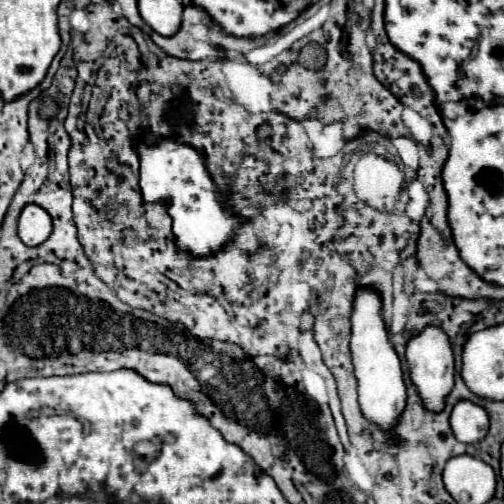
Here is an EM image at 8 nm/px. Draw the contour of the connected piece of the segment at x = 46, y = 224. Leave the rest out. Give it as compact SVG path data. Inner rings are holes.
M25 205L17 221L19 239L29 245L41 245L51 235L51 217L39 205Z

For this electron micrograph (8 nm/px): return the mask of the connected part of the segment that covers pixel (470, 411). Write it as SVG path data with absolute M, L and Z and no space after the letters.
M465 399L457 401L457 405L449 415L449 423L455 439L463 443L481 441L489 429L487 411L481 405L475 405L473 401L465 401Z

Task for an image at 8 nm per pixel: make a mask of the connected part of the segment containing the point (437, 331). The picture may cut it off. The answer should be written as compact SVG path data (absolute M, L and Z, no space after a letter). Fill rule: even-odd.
M425 327L425 331L421 331L421 335L415 335L405 349L407 355L407 363L409 363L409 371L411 371L411 381L417 387L419 395L423 397L427 409L431 411L441 411L445 405L445 397L453 387L453 351L451 351L451 343L449 337L445 335L445 331L441 331L441 327Z

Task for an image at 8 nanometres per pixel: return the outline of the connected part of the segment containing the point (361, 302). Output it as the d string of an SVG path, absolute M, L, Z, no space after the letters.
M359 287L353 297L353 313L351 313L351 355L353 355L353 367L355 367L355 377L359 383L359 405L363 415L377 423L381 429L389 431L401 411L405 409L405 383L403 383L403 373L401 373L401 363L399 357L389 341L389 331L385 327L383 315L383 301L377 289L369 287Z

